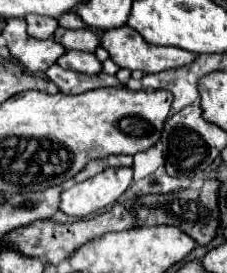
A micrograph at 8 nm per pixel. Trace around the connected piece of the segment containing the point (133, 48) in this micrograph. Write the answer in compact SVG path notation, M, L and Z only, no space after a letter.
M129 25L109 29L101 37L101 45L109 51L111 59L129 71L143 71L143 73L161 73L175 67L191 65L197 55L177 49L177 47L157 47L147 43L137 31Z

